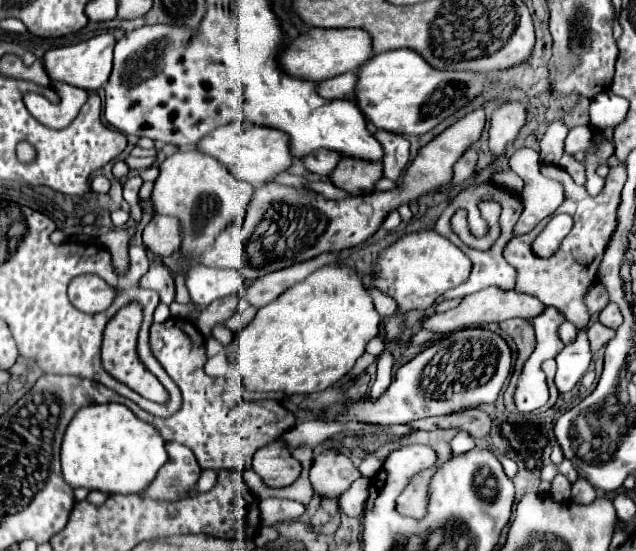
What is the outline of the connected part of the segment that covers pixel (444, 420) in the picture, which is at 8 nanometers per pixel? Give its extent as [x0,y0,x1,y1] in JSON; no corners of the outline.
[412,409,492,439]

